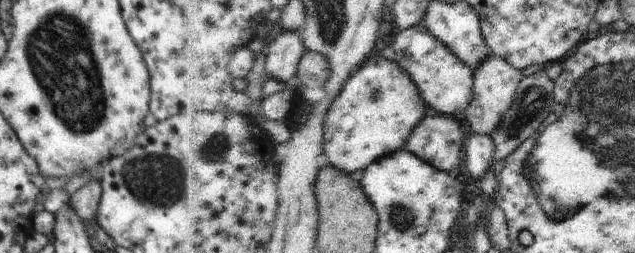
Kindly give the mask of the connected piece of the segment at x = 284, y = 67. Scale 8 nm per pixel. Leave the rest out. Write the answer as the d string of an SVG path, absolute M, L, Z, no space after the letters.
M284 32L269 47L267 74L288 85L296 83L300 64L308 51L302 32Z

